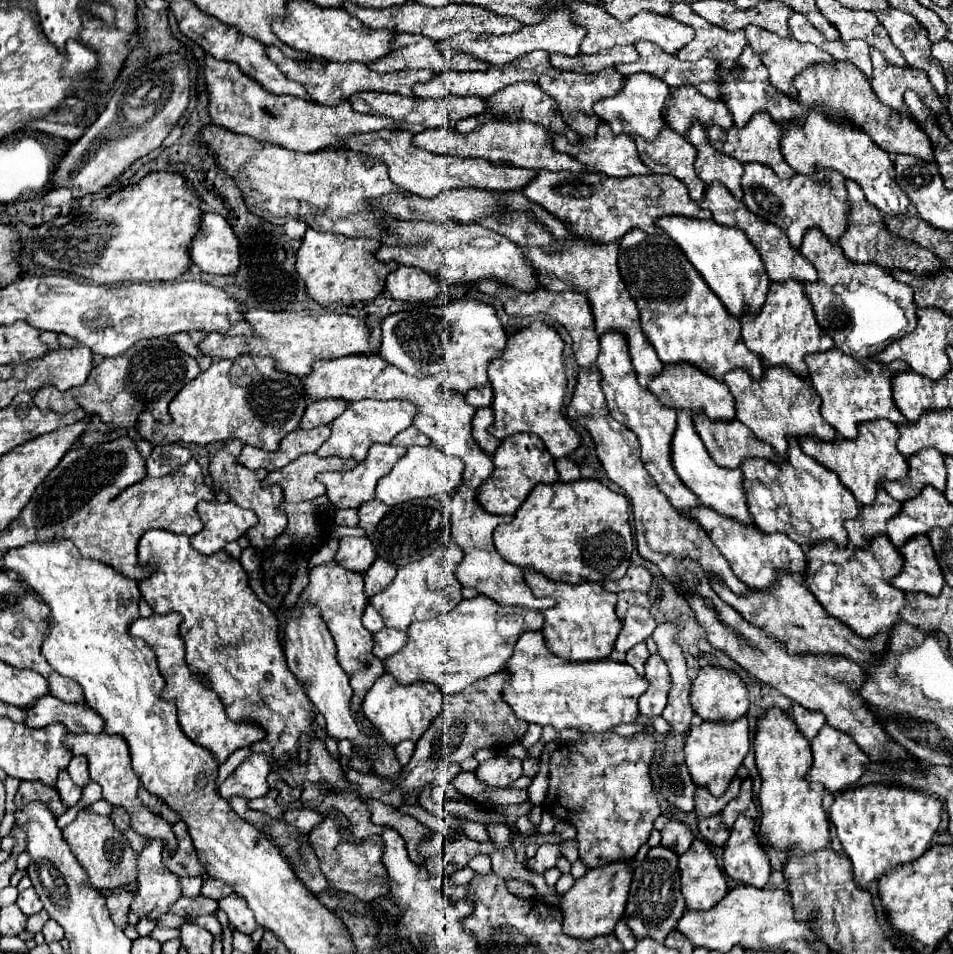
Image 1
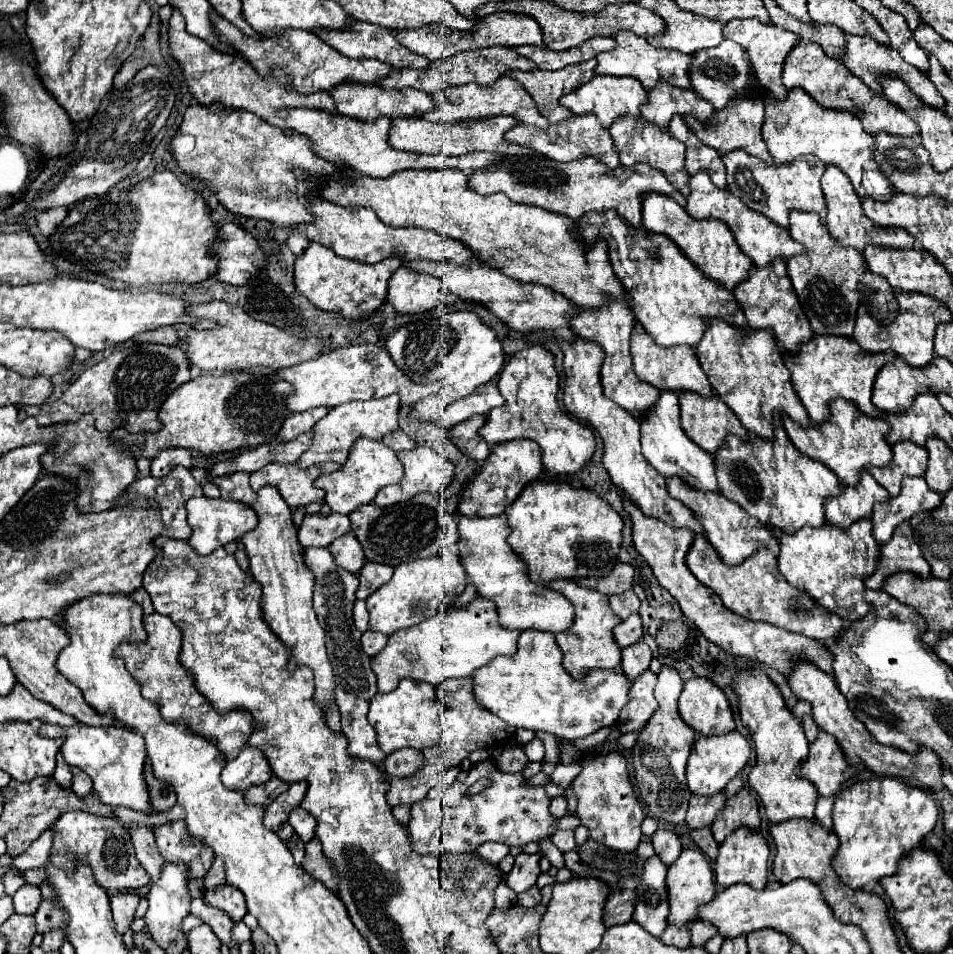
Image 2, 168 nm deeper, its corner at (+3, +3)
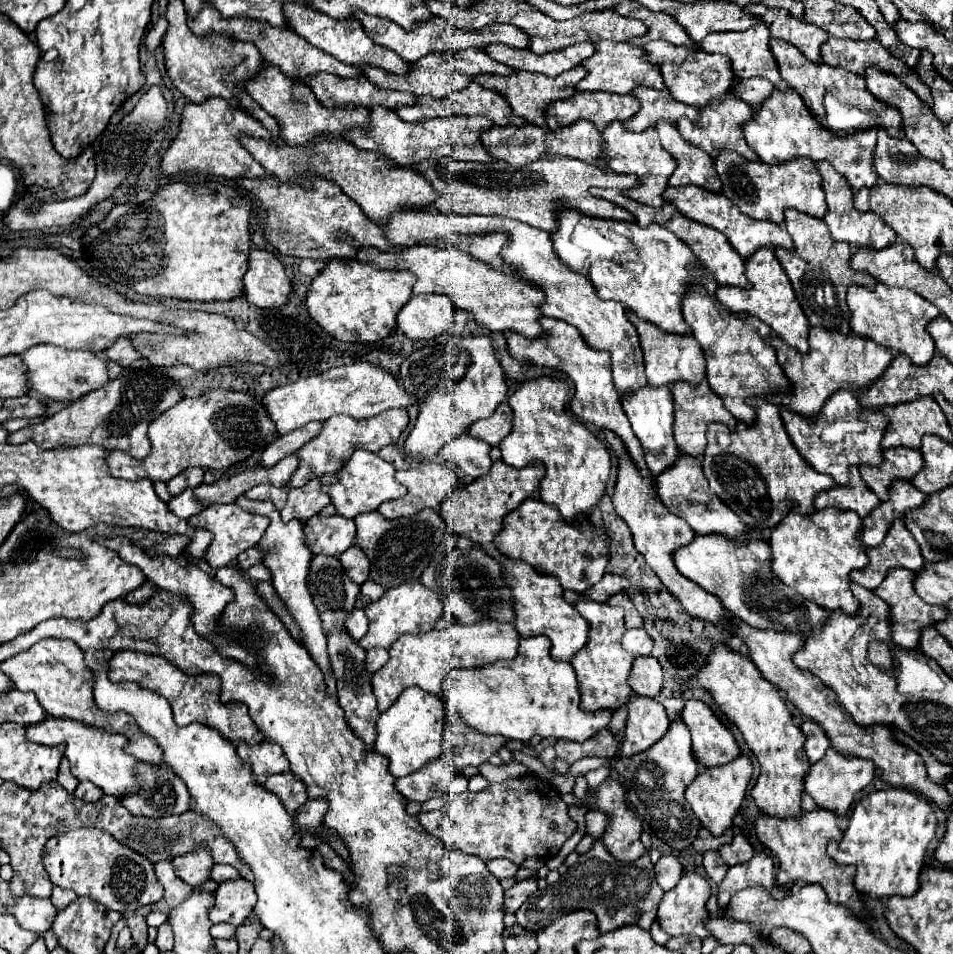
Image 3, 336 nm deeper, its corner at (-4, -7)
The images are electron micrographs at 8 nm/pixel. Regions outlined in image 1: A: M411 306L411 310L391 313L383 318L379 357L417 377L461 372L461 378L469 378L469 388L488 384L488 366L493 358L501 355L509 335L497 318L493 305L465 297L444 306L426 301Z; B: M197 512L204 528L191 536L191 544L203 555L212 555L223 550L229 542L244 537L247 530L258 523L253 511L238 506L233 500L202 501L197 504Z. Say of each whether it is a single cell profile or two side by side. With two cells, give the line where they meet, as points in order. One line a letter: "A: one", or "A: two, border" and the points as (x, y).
A: one
B: one

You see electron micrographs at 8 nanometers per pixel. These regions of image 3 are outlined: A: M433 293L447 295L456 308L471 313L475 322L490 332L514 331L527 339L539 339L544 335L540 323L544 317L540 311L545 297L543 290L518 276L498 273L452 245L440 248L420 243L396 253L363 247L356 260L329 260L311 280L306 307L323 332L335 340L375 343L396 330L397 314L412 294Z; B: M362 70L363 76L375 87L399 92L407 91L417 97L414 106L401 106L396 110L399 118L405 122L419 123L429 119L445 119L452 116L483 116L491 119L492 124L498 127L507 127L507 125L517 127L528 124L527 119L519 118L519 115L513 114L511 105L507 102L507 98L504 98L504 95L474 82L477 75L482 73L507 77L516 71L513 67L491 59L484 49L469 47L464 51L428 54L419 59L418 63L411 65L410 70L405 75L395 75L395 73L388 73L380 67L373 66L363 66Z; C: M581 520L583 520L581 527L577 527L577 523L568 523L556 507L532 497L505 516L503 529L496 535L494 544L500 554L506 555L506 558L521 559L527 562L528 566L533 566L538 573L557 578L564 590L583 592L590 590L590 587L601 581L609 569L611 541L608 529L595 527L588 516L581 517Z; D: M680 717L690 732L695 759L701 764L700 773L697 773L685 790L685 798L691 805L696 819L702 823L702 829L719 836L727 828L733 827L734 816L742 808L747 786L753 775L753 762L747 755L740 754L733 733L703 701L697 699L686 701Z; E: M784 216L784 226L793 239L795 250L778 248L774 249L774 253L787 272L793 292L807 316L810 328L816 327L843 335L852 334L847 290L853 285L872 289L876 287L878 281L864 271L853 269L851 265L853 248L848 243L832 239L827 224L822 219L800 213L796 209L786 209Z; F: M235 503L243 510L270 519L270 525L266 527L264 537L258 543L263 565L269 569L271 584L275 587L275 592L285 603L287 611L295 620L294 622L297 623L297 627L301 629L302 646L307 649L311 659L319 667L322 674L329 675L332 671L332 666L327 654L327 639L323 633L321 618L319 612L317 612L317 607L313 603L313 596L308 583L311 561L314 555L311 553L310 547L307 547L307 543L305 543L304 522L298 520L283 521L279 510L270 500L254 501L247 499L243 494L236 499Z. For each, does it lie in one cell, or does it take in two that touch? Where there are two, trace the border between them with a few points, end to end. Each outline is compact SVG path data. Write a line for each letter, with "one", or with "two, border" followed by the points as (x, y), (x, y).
A: two, border (355, 260), (367, 262), (382, 269), (408, 270), (415, 279), (411, 287), (412, 293)
B: two, border (473, 82), (469, 82), (460, 90), (451, 92), (439, 99), (428, 95), (417, 97)
C: one
D: two, border (740, 754), (728, 762), (701, 767)
E: one
F: one

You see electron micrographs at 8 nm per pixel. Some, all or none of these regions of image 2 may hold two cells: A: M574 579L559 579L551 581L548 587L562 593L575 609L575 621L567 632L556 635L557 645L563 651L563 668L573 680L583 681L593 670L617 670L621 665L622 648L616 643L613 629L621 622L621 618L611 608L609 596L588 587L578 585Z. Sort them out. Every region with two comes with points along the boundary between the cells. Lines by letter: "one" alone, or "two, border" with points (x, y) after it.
A: one

